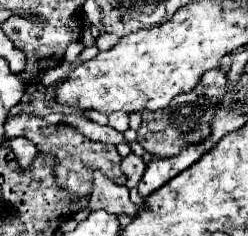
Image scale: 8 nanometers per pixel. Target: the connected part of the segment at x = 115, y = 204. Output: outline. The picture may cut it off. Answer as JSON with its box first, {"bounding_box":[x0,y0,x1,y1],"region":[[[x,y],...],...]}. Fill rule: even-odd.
{"bounding_box":[88,174,138,216],"region":[[[94,174],[94,190],[90,194],[88,212],[96,212],[96,210],[106,210],[112,214],[126,214],[126,216],[136,216],[138,208],[130,202],[128,198],[128,186],[118,186],[112,184],[110,178],[104,178],[102,174]]]}

